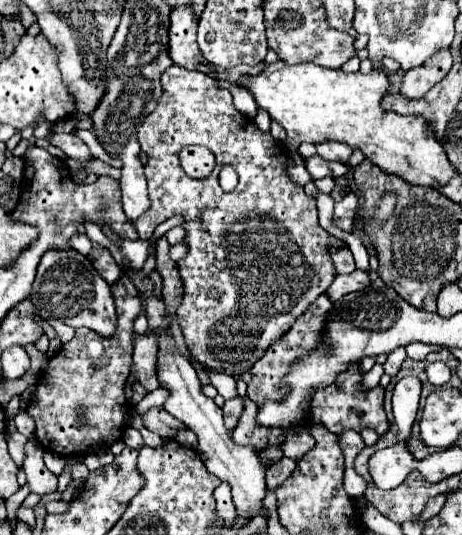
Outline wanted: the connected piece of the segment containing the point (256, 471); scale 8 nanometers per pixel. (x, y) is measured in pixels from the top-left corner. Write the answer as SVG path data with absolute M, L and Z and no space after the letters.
M130 267L124 269L124 273L132 279L138 295L146 301L146 319L148 319L148 329L152 329L154 333L158 333L158 361L156 361L156 371L158 371L158 381L160 387L170 391L168 401L164 403L164 409L174 415L176 419L180 419L188 429L192 429L198 437L198 453L202 457L202 461L206 463L208 471L212 475L216 475L220 481L226 481L232 489L232 503L238 511L240 517L256 517L256 515L264 515L268 517L268 511L264 507L264 497L266 497L266 481L264 481L264 473L266 469L262 467L258 453L252 447L240 447L232 441L232 431L226 429L224 419L222 419L222 409L216 407L216 403L212 399L208 399L202 393L202 383L196 375L196 369L192 367L190 359L186 359L184 355L178 353L176 343L170 335L170 325L172 325L172 317L166 311L166 303L156 295L154 291L154 283L150 281L148 275L144 275L142 271L132 271Z

